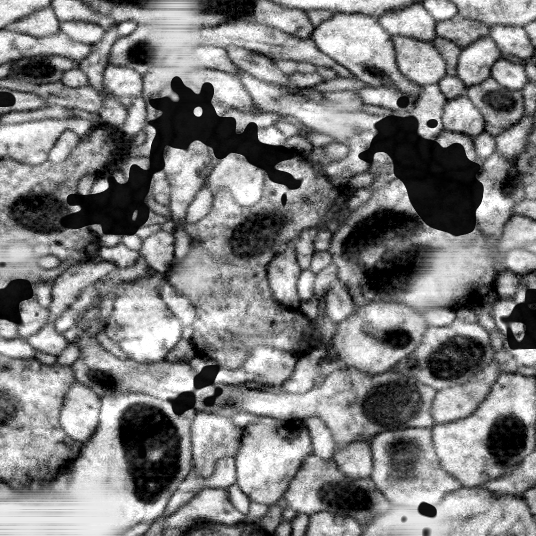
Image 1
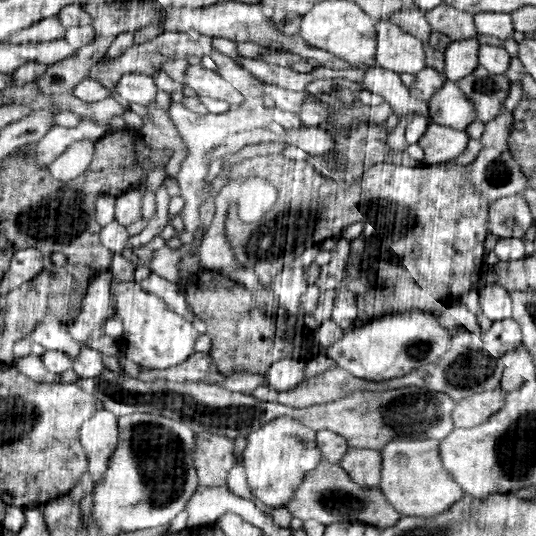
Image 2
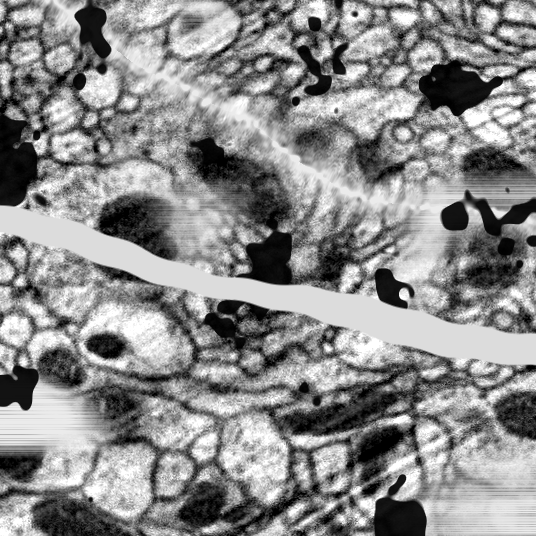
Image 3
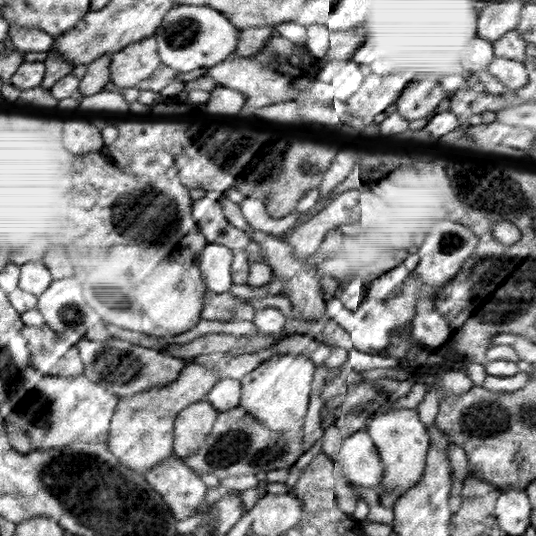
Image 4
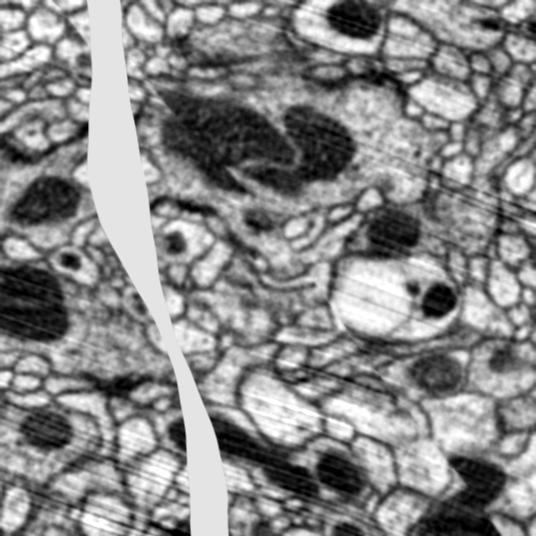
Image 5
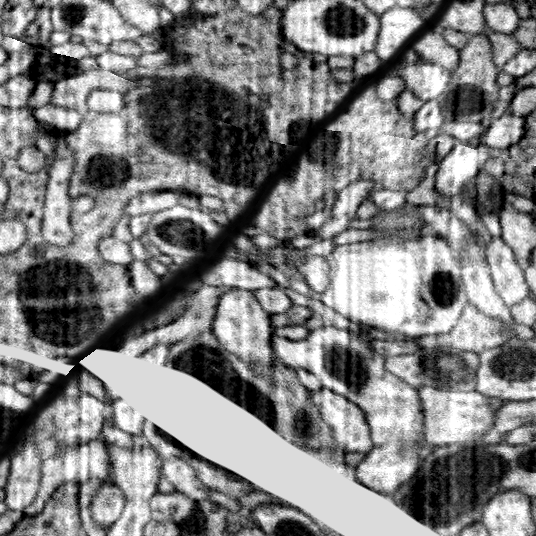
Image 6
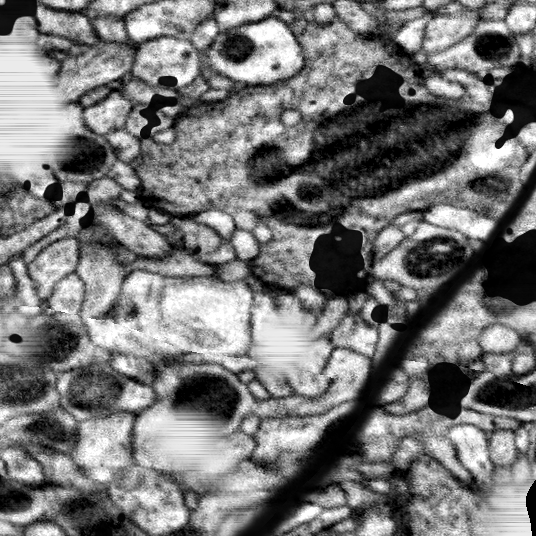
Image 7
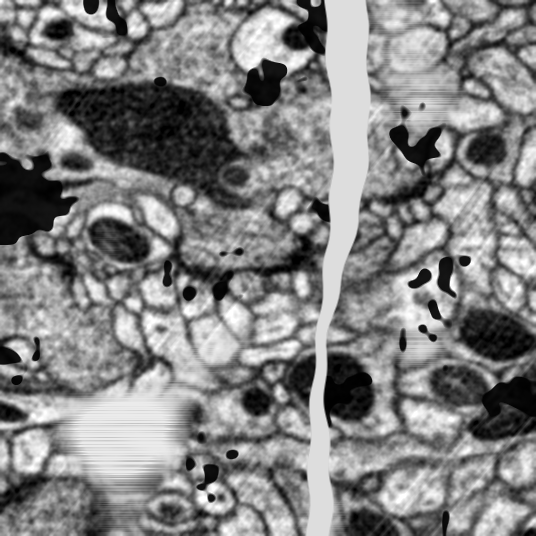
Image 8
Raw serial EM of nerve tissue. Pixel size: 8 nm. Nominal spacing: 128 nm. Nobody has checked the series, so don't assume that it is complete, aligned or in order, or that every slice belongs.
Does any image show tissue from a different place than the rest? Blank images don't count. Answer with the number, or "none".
none

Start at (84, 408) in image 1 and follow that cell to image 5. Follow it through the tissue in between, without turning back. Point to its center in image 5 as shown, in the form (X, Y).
(106, 518)

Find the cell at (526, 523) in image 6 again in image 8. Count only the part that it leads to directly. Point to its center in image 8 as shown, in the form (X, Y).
(503, 516)

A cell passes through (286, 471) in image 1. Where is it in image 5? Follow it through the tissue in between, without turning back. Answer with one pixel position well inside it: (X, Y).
(287, 419)

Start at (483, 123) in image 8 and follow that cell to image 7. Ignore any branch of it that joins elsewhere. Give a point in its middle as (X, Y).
(111, 113)

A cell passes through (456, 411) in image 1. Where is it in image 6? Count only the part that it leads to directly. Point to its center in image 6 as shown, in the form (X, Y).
(521, 371)

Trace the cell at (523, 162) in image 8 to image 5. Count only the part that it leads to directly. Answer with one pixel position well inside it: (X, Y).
(521, 177)

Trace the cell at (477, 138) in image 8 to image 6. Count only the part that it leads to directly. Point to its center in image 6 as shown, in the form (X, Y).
(471, 97)

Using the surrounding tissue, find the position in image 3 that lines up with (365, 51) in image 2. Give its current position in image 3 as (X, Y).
(169, 56)

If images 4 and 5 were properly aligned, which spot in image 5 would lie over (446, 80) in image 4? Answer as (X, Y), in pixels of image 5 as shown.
(79, 55)

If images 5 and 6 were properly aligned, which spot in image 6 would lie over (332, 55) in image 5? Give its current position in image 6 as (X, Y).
(332, 60)

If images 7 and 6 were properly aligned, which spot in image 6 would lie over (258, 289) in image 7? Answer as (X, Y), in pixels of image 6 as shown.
(318, 250)

